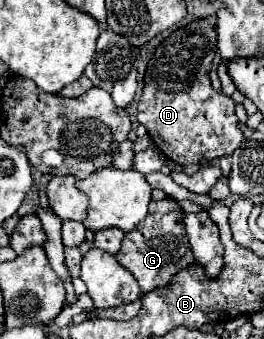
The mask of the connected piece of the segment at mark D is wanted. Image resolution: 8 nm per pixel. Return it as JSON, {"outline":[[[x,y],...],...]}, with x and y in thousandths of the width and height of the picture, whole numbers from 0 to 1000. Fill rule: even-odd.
{"outline":[[[750,53],[705,71],[697,83],[659,88],[583,153],[583,165],[561,183],[553,224],[545,224],[545,271],[523,301],[523,360],[553,372],[568,407],[583,413],[591,437],[644,472],[674,484],[773,484],[811,466],[841,466],[871,448],[886,448],[909,431],[909,413],[924,413],[902,348],[886,336],[886,295],[803,265],[788,212],[803,201],[803,177],[818,165],[818,83],[788,53]]]}

